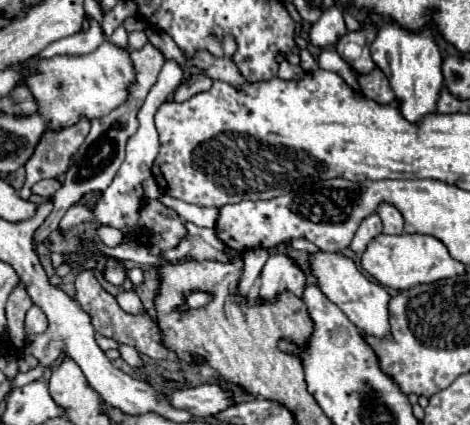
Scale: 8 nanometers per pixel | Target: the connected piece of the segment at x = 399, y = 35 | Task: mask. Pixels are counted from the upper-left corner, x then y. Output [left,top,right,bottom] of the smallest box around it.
[370,22,442,122]

